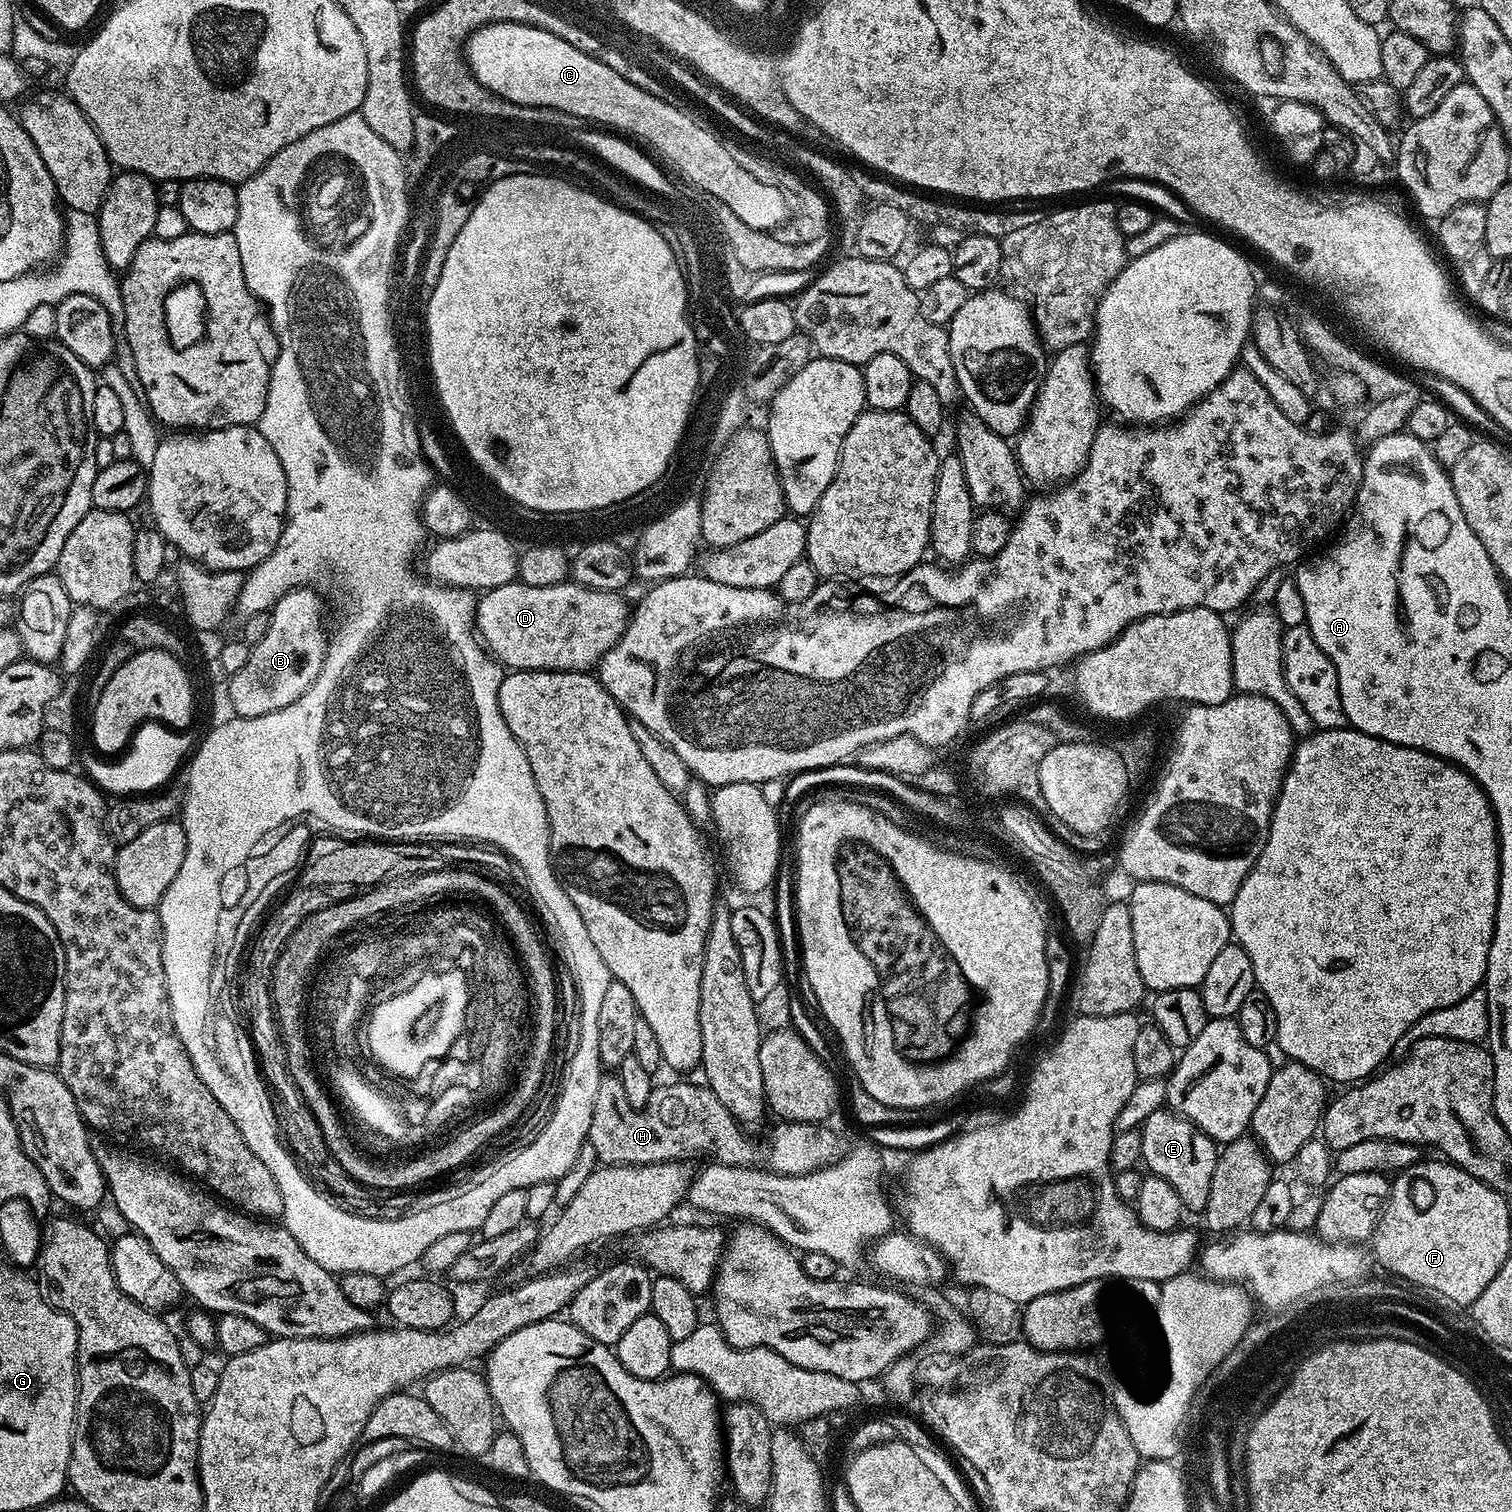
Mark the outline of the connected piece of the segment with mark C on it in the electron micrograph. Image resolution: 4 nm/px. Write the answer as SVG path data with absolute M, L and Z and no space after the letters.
M488 24L469 36L464 55L476 81L503 100L526 107L556 108L568 115L576 115L583 122L593 120L593 125L626 134L626 108L628 98L634 94L634 82L622 78L622 74L610 70L610 66L598 62L590 54L570 46L570 42L546 30L531 28L529 24Z

